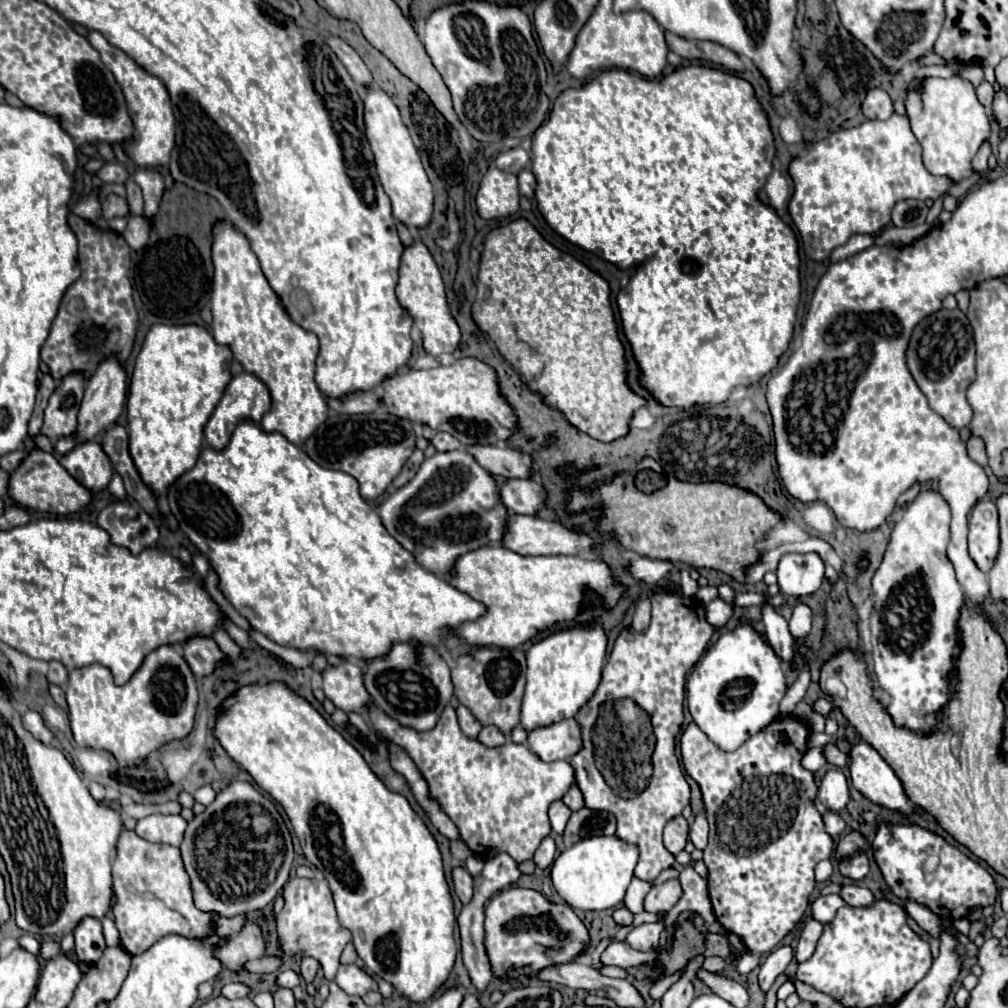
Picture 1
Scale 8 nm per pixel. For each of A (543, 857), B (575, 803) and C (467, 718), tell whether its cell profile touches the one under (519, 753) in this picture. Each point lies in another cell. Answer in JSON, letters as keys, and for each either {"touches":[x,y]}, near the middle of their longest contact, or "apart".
{"A":{"touches":[539,845]},"B":{"touches":[567,791]},"C":{"touches":[461,729]}}

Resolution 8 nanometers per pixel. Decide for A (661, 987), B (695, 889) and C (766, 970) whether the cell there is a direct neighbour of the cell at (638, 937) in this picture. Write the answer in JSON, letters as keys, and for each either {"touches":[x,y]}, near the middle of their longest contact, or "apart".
{"A":"apart","B":{"touches":[660,933]},"C":"apart"}

